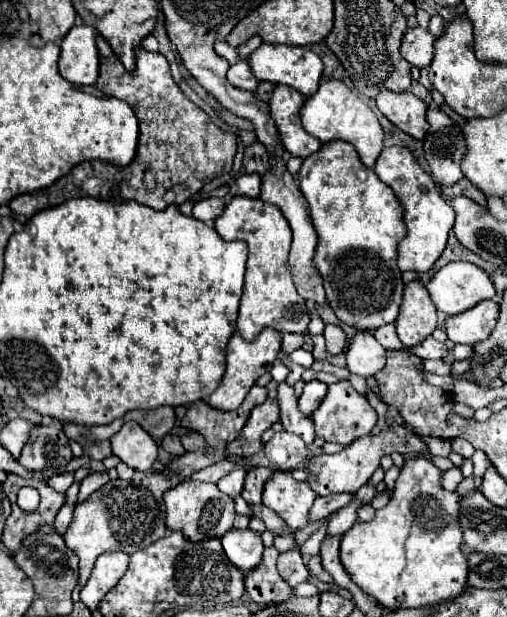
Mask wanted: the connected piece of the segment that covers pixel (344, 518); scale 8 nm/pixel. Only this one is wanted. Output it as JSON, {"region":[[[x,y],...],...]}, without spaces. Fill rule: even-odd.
{"region":[[[354,499],[348,507],[342,507],[340,511],[336,511],[334,515],[328,517],[328,537],[342,537],[356,521],[356,509],[360,507],[360,503]]]}

